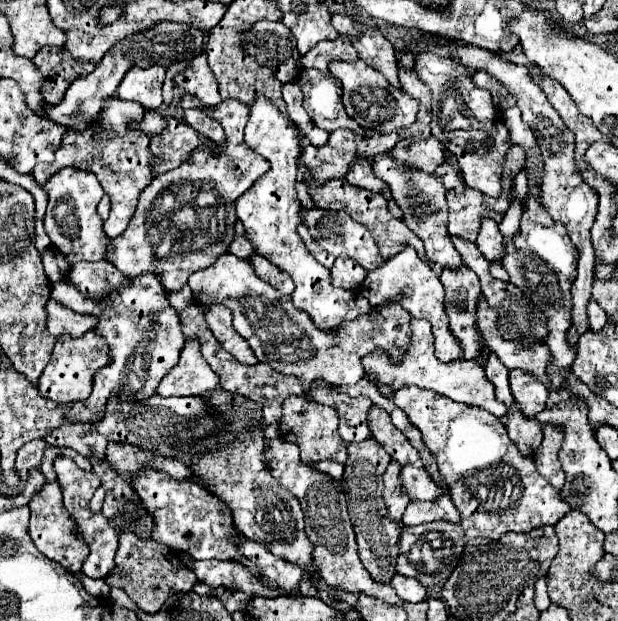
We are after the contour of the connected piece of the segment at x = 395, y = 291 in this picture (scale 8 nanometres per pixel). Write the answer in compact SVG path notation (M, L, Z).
M405 247L401 253L387 259L381 267L369 271L365 275L365 281L361 283L359 291L375 307L391 301L391 303L397 303L403 309L407 309L413 317L427 319L435 333L435 357L445 363L459 359L459 345L457 345L457 339L449 331L449 319L443 309L443 297L445 297L443 285L441 285L437 273L417 255L417 251L413 247Z

